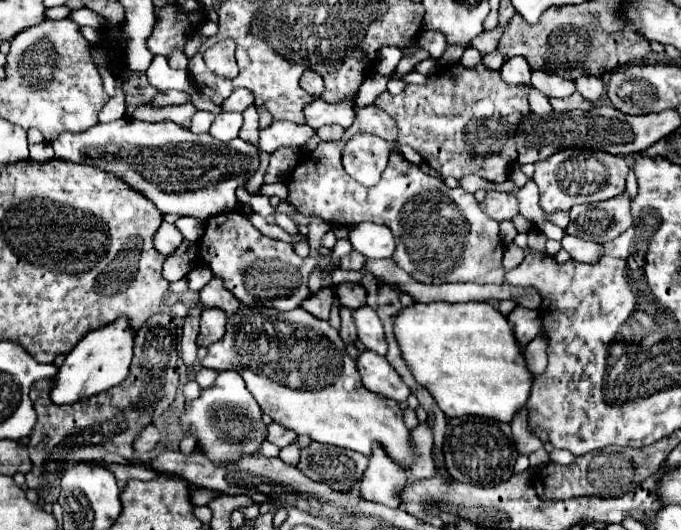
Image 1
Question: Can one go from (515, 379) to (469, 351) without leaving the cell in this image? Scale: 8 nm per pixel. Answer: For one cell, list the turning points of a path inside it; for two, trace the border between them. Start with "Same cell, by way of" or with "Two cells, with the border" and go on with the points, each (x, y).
Same cell, by way of (496, 366)

